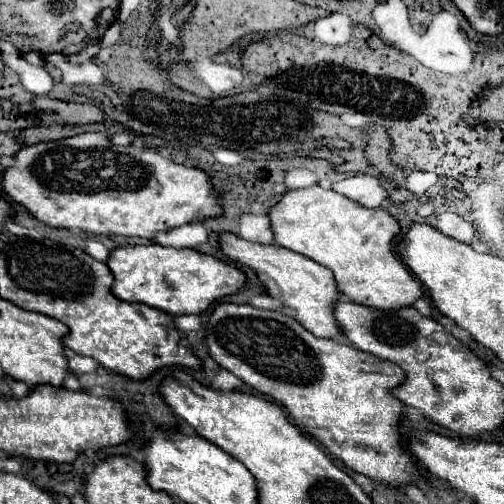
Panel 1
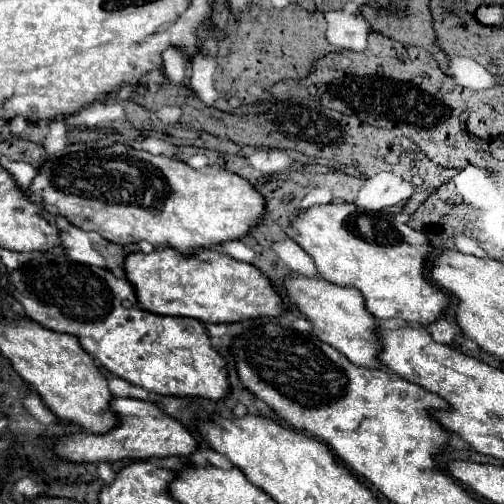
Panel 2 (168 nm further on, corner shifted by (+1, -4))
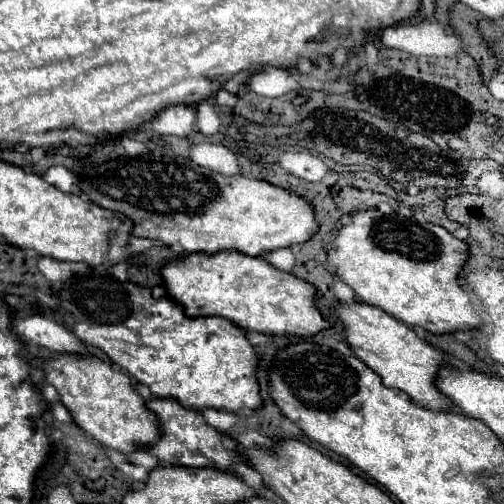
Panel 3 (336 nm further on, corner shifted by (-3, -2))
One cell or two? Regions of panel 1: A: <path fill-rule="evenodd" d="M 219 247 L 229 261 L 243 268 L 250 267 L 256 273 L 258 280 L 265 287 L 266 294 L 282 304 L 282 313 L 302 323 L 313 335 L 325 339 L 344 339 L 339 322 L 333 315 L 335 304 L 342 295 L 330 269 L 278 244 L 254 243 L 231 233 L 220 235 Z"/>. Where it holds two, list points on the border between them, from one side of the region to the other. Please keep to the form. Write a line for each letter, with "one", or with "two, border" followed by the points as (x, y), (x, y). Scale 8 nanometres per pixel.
A: one

